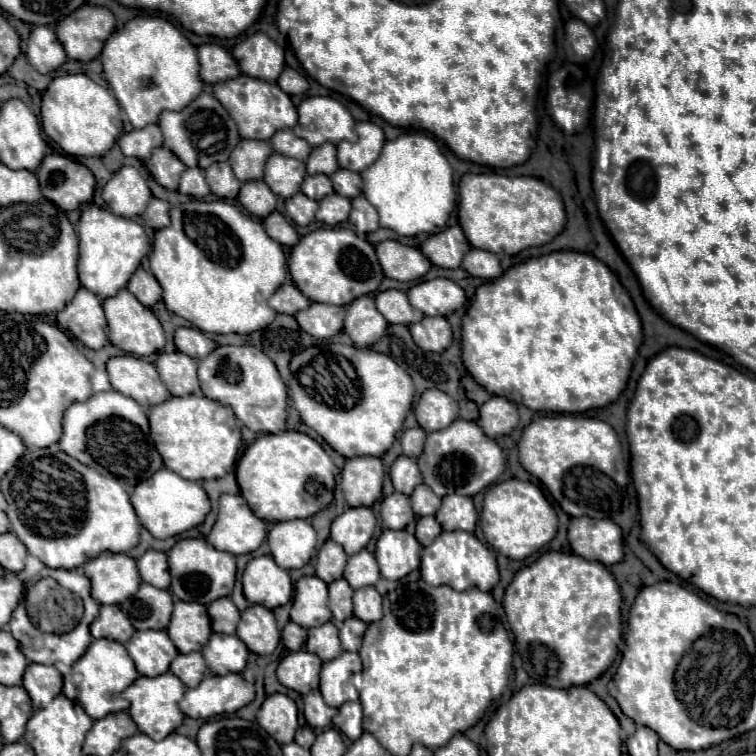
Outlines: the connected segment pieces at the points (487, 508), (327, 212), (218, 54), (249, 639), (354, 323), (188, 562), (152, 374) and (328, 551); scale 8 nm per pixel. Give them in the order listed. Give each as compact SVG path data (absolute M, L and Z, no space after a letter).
M509 479L489 487L483 499L481 529L487 543L509 559L525 559L545 547L557 533L557 513L545 499L543 491L531 481Z
M331 193L319 201L317 221L325 223L325 225L339 225L339 223L347 221L349 211L351 211L351 201L347 197Z
M205 43L197 47L199 53L199 77L205 85L221 83L223 79L235 79L239 75L239 67L233 57L221 47L213 43Z
M251 605L245 613L241 613L237 635L243 639L249 651L257 655L271 655L279 643L275 615L267 607Z
M371 295L359 297L347 307L343 331L351 337L355 347L371 347L383 337L385 329L387 329L387 321L377 311Z
M203 537L177 541L173 549L167 553L167 561L169 561L169 573L171 573L171 593L177 599L209 605L215 599L229 597L233 591L235 571L237 571L235 555L211 547L209 543L205 543Z
M113 357L107 363L107 373L113 389L135 399L141 407L153 407L169 399L169 391L159 379L155 365L139 357Z
M329 539L323 543L315 559L315 575L325 583L333 583L335 579L343 577L345 563L347 563L347 555L343 547L339 547L335 541Z

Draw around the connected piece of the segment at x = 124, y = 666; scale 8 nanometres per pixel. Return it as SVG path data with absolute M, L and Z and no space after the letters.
M95 639L85 655L73 663L71 673L63 677L63 695L75 699L75 703L79 703L87 715L91 715L91 719L103 719L109 713L129 709L129 703L121 699L119 693L125 691L137 677L139 673L135 671L135 663L131 663L131 657L121 643Z

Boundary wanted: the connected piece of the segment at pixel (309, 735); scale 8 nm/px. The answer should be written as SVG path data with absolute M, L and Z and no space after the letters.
M299 727L295 733L295 743L299 743L301 747L311 747L315 741L315 731L311 727Z

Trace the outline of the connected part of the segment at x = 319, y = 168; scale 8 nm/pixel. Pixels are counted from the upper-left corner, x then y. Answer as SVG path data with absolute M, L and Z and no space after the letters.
M333 143L319 145L319 147L315 147L311 151L311 155L307 159L307 175L317 175L317 173L331 175L337 169L339 169L339 165L337 165L337 151L335 151Z

